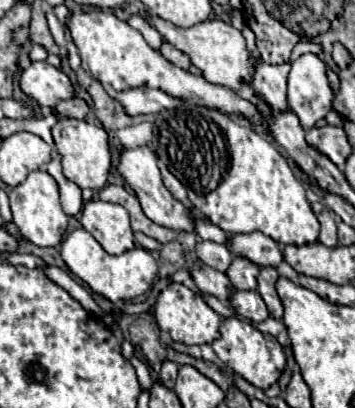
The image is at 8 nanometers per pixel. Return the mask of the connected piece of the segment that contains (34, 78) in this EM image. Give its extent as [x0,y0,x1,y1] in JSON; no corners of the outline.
[19,62,73,108]

